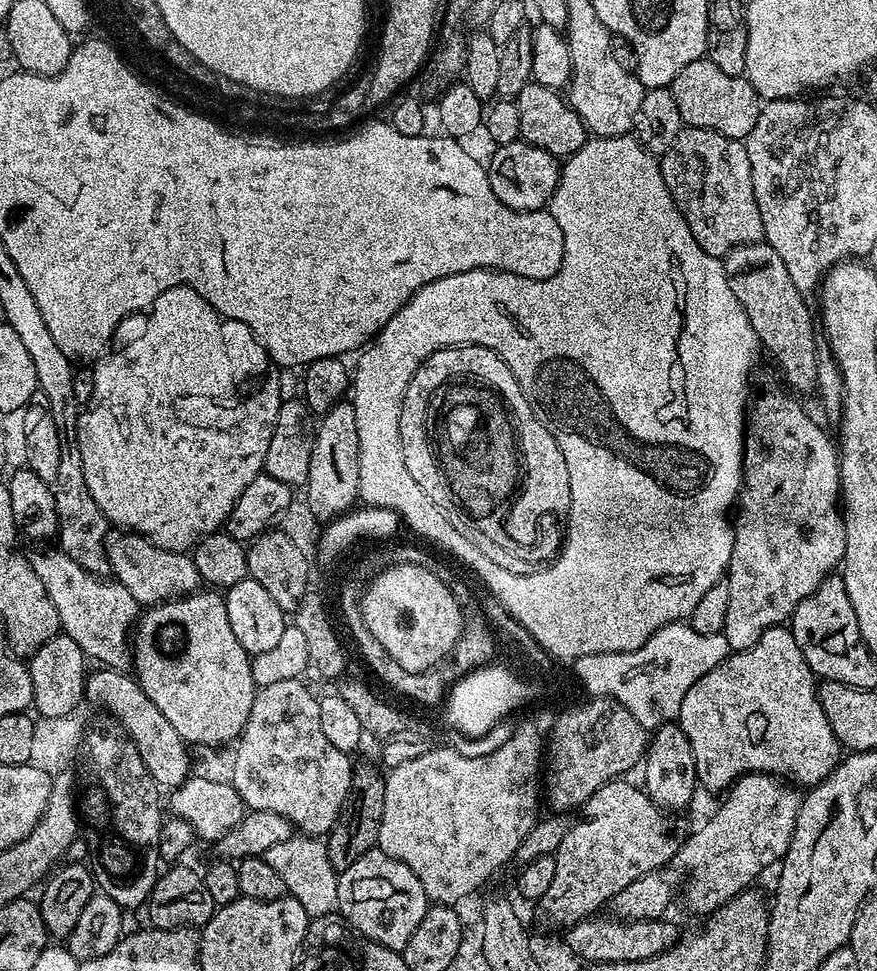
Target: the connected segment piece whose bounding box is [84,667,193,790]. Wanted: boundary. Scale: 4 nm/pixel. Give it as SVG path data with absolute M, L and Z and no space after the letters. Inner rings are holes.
M101 667L96 671L100 672L93 676L91 673L84 685L87 703L101 704L113 716L109 717L127 732L128 737L136 743L138 754L142 754L142 762L146 762L149 774L161 789L171 790L184 783L193 771L192 760L188 757L189 745L184 743L178 730L170 726L170 721L162 714L162 710L158 710L158 706L154 706L154 702L146 698L146 690L142 690L135 675L125 674L115 668Z

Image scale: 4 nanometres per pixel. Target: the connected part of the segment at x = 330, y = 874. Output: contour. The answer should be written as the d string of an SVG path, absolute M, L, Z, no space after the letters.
M293 834L286 842L266 850L263 859L282 878L287 895L293 896L306 910L309 918L332 916L339 909L338 871L331 865L328 845L323 839L303 834Z

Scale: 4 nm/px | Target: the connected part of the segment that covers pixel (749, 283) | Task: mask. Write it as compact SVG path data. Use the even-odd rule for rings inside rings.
M766 242L743 244L730 250L723 257L722 267L734 298L746 310L746 318L754 330L757 341L776 359L778 367L784 371L785 380L792 386L791 391L816 392L818 378L818 350L821 345L816 341L818 324L814 312L808 309L805 293L794 286L786 271L786 262L774 254L774 248Z

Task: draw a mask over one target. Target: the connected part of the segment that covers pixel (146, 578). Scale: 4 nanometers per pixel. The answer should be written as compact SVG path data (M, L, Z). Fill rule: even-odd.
M127 530L109 531L106 542L109 573L117 584L126 586L142 606L165 604L182 596L190 596L201 587L198 566L194 566L188 552L171 552L154 546L144 536Z

